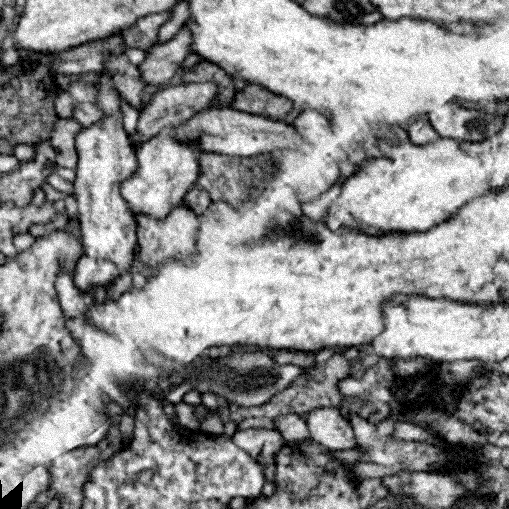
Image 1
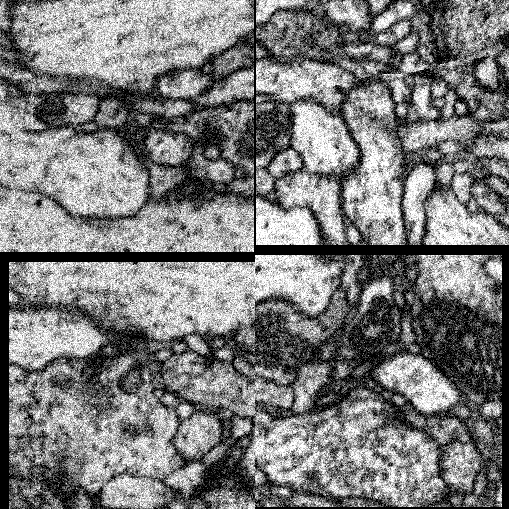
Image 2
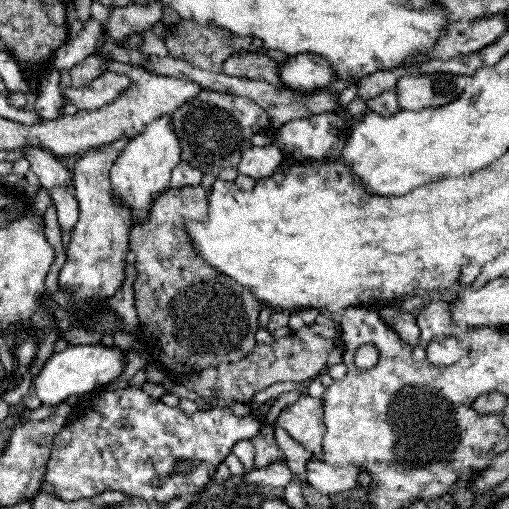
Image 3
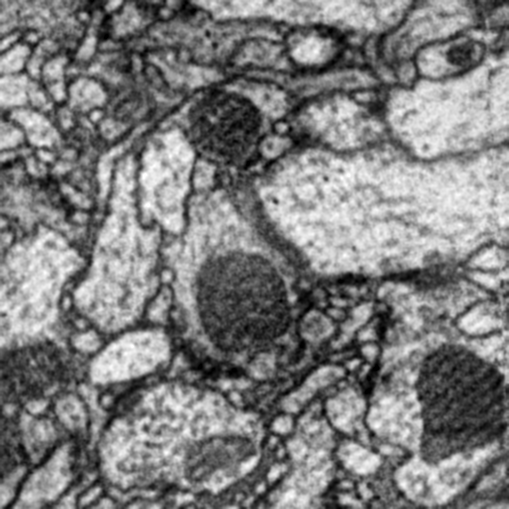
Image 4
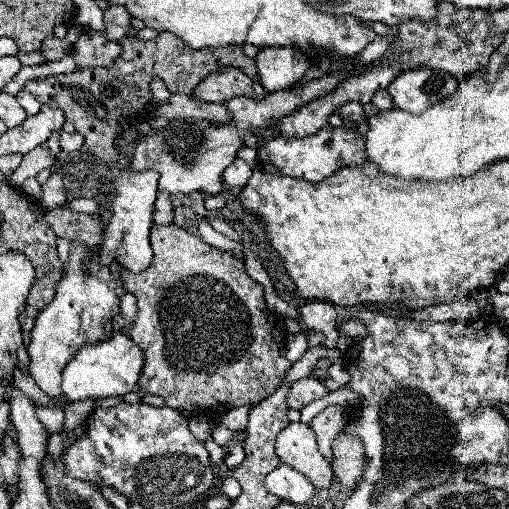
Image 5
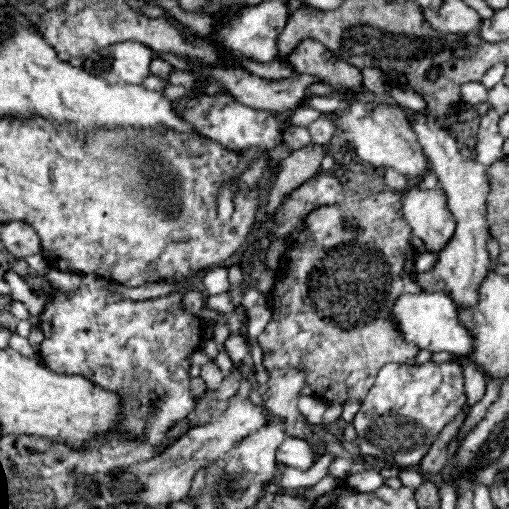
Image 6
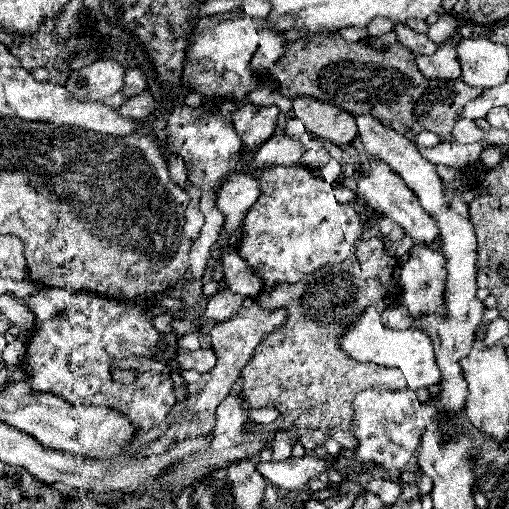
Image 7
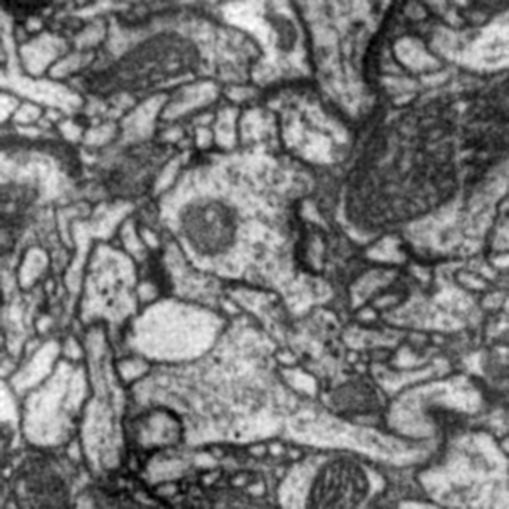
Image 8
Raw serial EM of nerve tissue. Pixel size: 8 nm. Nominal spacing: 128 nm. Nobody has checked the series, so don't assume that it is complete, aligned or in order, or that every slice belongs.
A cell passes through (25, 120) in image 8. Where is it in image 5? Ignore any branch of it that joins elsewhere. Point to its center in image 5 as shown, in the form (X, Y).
(0, 106)

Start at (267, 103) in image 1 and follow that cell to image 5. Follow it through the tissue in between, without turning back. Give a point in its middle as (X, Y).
(224, 85)

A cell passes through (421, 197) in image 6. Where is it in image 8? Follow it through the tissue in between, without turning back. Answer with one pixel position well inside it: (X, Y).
(110, 298)

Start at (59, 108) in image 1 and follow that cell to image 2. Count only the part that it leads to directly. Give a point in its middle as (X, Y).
(408, 46)

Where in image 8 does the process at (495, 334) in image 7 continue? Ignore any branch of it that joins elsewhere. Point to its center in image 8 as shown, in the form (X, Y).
(72, 350)

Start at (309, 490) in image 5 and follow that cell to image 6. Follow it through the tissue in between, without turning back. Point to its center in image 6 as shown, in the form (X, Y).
(294, 453)

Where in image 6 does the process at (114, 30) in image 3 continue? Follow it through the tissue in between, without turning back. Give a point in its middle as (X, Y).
(455, 17)

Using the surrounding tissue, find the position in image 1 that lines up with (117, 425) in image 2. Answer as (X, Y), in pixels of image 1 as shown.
(413, 424)

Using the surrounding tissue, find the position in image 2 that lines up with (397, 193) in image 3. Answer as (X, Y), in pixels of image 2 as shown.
(83, 210)

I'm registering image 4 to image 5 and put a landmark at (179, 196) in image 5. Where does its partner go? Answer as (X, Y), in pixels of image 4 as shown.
(210, 175)

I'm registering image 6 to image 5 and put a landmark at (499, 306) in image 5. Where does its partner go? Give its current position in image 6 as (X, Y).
(53, 288)

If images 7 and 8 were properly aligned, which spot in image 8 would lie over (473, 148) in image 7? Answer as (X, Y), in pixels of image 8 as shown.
(52, 136)

